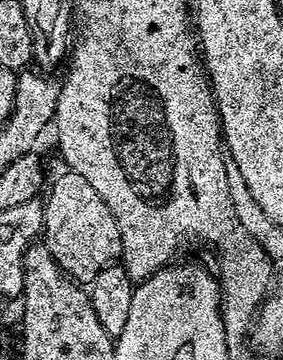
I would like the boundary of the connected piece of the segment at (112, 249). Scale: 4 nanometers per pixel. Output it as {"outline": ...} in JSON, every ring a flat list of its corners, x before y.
{"outline":[[64,170,53,184,51,181,47,185,42,203,42,242,67,276,71,276,77,282,90,282,98,274,98,270,121,259,118,222,114,222,110,206,102,202,98,190,94,190,94,186,90,186,90,182,82,178,82,174]]}

